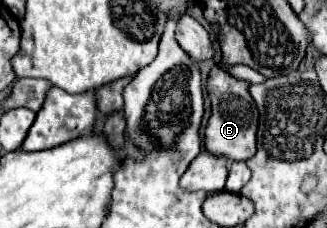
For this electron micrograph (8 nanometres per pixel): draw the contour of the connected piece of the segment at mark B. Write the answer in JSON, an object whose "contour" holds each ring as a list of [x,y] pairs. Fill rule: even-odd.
{"contour":[[[213,67],[207,79],[207,93],[211,99],[211,119],[205,127],[205,149],[213,155],[225,155],[231,161],[247,161],[255,155],[255,133],[259,113],[247,91],[249,83],[231,77],[225,69]]]}

